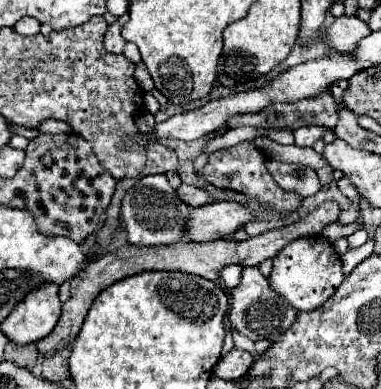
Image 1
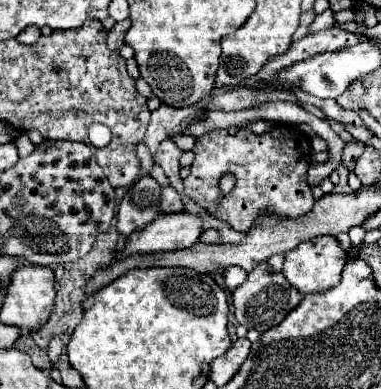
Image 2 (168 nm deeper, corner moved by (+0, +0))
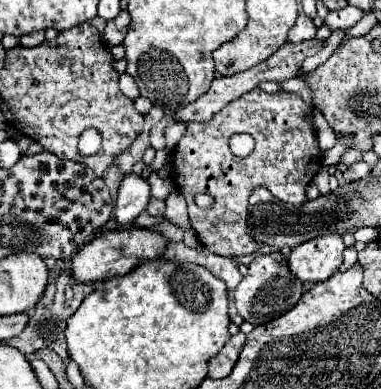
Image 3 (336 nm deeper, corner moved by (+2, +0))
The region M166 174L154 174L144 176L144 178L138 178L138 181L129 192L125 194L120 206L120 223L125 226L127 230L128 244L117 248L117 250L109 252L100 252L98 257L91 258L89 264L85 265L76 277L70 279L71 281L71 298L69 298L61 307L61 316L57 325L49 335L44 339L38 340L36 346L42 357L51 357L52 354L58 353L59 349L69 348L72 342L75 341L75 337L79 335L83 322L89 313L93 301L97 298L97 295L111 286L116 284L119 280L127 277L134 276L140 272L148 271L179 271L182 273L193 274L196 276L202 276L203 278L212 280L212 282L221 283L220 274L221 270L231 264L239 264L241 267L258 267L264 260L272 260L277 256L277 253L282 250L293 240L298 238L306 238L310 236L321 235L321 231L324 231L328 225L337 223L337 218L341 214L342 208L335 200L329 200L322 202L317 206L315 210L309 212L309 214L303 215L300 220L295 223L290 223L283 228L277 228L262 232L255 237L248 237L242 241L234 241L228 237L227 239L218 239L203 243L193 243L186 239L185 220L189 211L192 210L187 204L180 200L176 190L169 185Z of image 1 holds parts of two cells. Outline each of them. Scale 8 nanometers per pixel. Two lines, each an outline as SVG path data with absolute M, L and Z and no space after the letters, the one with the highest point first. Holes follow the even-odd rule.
M165 173L148 175L138 178L137 183L125 194L120 206L120 223L127 230L129 244L161 246L187 240L185 220L192 209L180 200L169 184Z
M335 200L322 202L315 210L303 215L295 223L262 232L255 237L248 237L242 241L234 241L228 237L227 239L203 243L193 243L186 240L161 246L137 246L128 243L117 248L117 250L100 252L98 257L91 258L89 264L85 265L76 274L76 277L70 279L72 284L71 298L64 304L62 303L61 316L56 327L44 339L36 342L39 353L42 357L51 357L52 354L58 353L59 349L69 348L75 341L75 337L79 335L83 322L89 313L89 308L91 308L97 295L111 284L116 284L127 276L148 271L179 271L221 283L220 274L225 266L239 264L241 267L258 267L264 260L275 258L277 253L289 242L298 238L321 235L321 231L324 231L328 225L337 223L341 211L340 204Z

